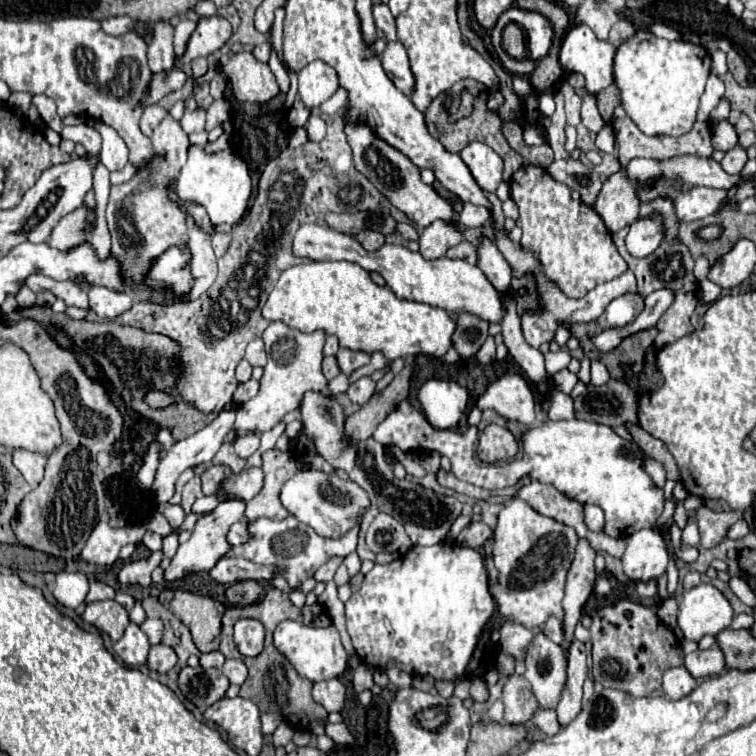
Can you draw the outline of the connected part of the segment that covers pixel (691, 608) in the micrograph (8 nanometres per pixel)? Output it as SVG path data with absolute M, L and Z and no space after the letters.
M698 584L682 594L678 626L688 640L698 642L706 634L716 636L724 628L730 628L732 618L730 602L712 584Z

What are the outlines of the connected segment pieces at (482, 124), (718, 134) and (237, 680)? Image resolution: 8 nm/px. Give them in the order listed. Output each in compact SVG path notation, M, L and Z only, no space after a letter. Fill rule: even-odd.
M462 80L460 84L464 86L464 90L474 94L474 110L472 110L472 114L468 118L462 118L462 120L450 124L446 130L442 130L438 140L450 152L460 152L462 148L466 148L466 144L470 144L474 140L482 140L482 144L490 146L494 152L498 152L498 156L502 156L502 160L504 160L504 182L510 182L512 174L522 166L522 156L518 156L518 152L514 152L508 146L508 142L506 142L504 134L502 134L502 120L500 120L500 116L496 112L488 110L488 106L486 106L486 102L488 102L488 88L484 88L480 82L474 82L474 80Z
M728 120L718 122L718 126L712 130L712 144L714 144L714 150L722 150L722 152L728 152L738 144L736 130Z
M226 660L222 672L224 672L226 678L230 680L230 684L236 684L236 686L242 686L242 682L244 682L246 676L248 676L246 664L244 664L242 660Z

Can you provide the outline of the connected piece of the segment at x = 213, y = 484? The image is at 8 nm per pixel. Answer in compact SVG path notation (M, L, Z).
M224 464L208 466L208 468L204 470L204 474L200 476L200 478L202 478L202 492L204 492L206 496L210 496L212 492L218 490L218 484L220 484L224 478L228 478L230 474L232 474L232 470L230 470L228 466L224 466Z

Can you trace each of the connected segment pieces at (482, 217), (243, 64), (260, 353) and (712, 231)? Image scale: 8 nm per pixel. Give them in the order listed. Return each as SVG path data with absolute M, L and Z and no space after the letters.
M464 204L464 210L460 214L460 222L468 228L480 228L490 218L490 212L484 206Z
M238 52L222 66L222 72L232 82L234 96L242 102L264 104L280 90L268 64L258 62L250 52Z
M254 338L254 340L246 346L244 358L246 358L252 366L264 366L264 364L266 364L266 352L264 352L264 342L262 342L262 338Z
M708 224L708 226L702 226L696 230L696 238L700 238L702 242L712 242L712 240L718 240L722 236L724 228L718 226L718 224Z

